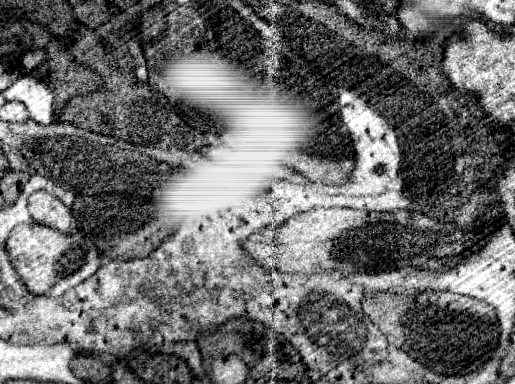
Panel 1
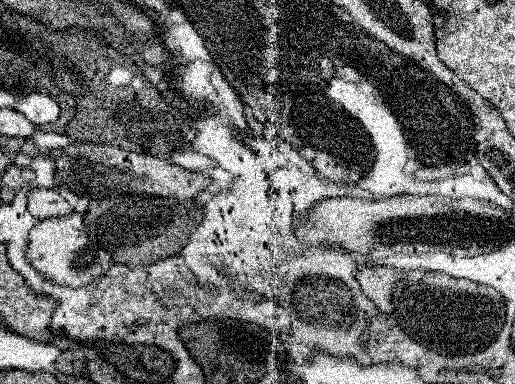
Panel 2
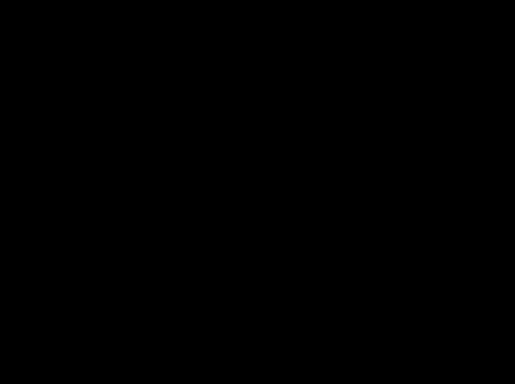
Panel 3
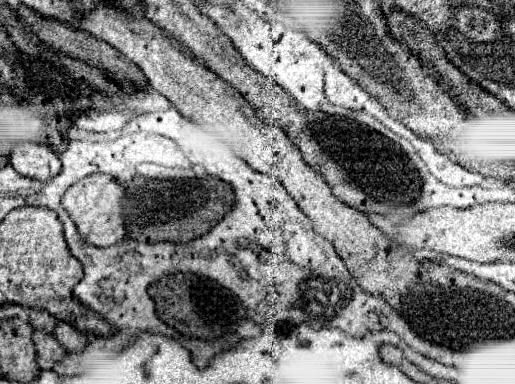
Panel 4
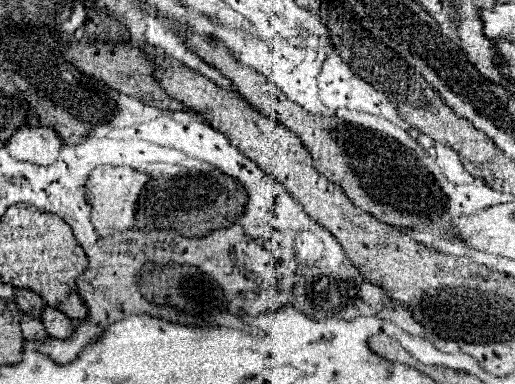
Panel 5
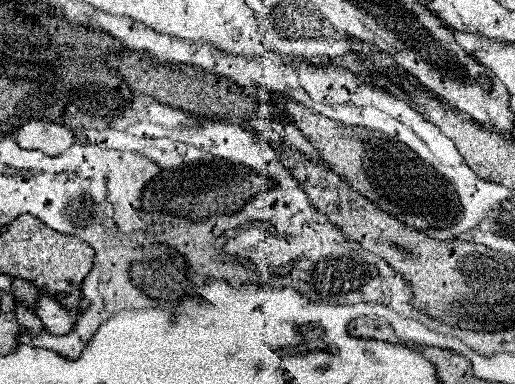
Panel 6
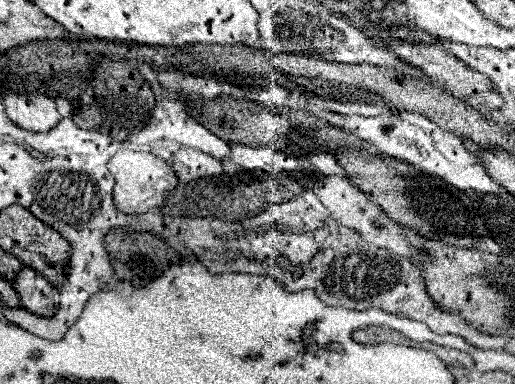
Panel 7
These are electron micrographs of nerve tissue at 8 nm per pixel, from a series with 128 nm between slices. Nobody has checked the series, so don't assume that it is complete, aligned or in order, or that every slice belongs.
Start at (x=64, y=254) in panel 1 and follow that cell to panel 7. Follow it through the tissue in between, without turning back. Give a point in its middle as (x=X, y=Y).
(x=142, y=180)

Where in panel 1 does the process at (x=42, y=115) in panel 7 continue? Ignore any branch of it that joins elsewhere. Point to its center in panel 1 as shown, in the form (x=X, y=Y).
(x=45, y=209)

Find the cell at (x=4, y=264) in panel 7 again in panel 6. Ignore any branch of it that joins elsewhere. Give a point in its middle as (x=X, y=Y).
(x=26, y=293)

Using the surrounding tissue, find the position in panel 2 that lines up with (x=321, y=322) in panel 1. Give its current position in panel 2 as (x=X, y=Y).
(x=320, y=311)

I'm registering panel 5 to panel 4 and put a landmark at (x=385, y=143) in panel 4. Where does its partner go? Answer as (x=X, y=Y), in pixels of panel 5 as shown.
(x=385, y=143)

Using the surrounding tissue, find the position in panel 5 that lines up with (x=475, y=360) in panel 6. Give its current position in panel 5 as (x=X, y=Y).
(x=483, y=369)

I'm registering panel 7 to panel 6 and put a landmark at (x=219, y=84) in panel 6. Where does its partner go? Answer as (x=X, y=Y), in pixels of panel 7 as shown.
(x=227, y=93)

